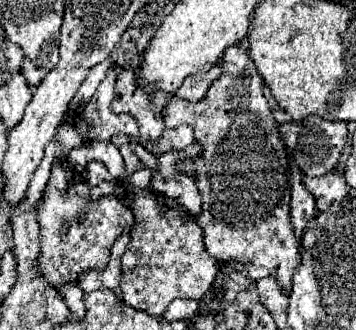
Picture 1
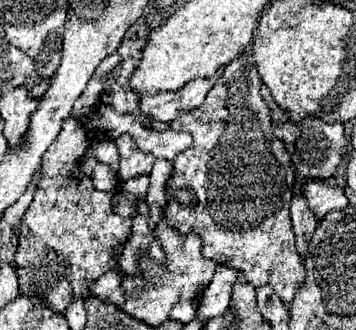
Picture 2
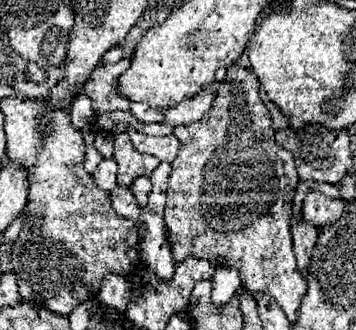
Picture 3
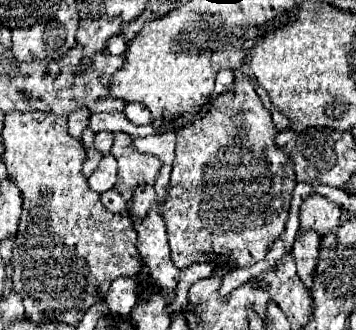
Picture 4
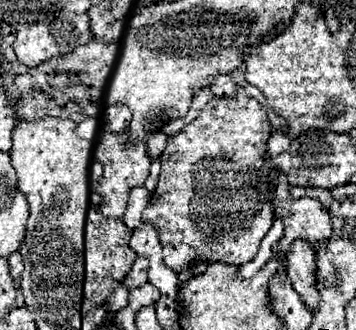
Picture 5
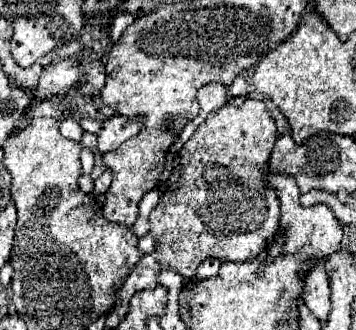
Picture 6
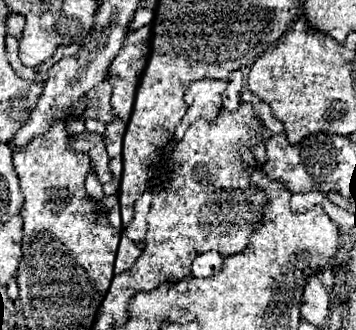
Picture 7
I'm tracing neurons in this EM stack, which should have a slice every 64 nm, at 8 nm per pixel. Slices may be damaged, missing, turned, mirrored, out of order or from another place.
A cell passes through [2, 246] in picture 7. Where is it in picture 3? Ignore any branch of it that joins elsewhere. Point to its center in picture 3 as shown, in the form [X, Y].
[10, 191]

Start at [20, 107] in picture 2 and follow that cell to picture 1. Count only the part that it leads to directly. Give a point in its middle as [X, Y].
[12, 100]

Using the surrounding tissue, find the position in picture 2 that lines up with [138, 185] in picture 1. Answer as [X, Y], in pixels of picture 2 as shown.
[139, 186]

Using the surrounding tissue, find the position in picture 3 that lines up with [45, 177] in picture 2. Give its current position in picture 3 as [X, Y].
[47, 180]

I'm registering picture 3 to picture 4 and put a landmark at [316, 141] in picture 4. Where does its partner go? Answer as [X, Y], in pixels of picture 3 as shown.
[314, 142]

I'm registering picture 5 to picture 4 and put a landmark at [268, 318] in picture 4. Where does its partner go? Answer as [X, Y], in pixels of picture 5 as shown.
[261, 317]

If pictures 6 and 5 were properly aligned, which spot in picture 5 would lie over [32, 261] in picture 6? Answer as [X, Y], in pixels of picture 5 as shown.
[42, 262]

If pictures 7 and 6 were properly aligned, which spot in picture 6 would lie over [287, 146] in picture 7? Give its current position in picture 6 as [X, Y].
[294, 148]

